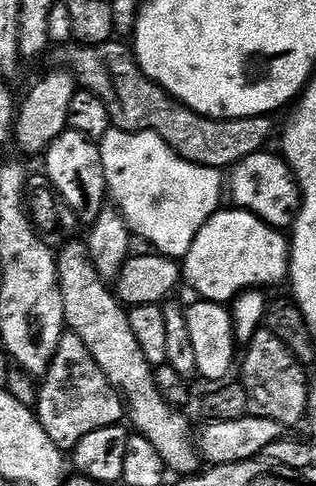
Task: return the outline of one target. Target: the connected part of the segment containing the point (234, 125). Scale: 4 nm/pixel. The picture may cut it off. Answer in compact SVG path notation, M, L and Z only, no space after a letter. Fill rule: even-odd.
M111 39L99 45L82 45L67 48L65 68L73 73L79 86L83 90L91 92L103 101L104 107L110 116L110 124L113 128L123 129L125 133L149 133L160 135L174 148L186 161L197 165L203 165L209 169L226 171L241 161L251 160L270 141L274 133L273 116L269 117L245 117L244 119L228 119L216 121L212 117L205 117L196 111L192 111L181 101L177 101L168 91L164 91L138 66L134 58L133 48L129 44L121 45L121 40Z

